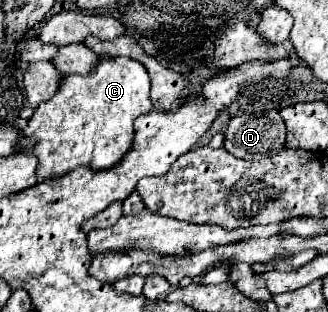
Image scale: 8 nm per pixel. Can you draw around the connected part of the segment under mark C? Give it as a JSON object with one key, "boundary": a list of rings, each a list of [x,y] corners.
{"boundary":[[[99,58],[99,64],[93,68],[93,72],[89,72],[87,76],[65,76],[61,90],[49,102],[43,102],[35,108],[27,128],[21,130],[19,134],[19,140],[33,138],[35,146],[33,148],[21,146],[21,152],[31,152],[33,156],[37,156],[39,180],[65,176],[77,166],[89,166],[95,172],[111,170],[123,162],[123,158],[133,146],[133,140],[135,140],[133,122],[141,114],[147,114],[153,110],[149,90],[151,90],[151,82],[149,82],[147,70],[139,62],[131,58],[113,58],[113,60]]]}

